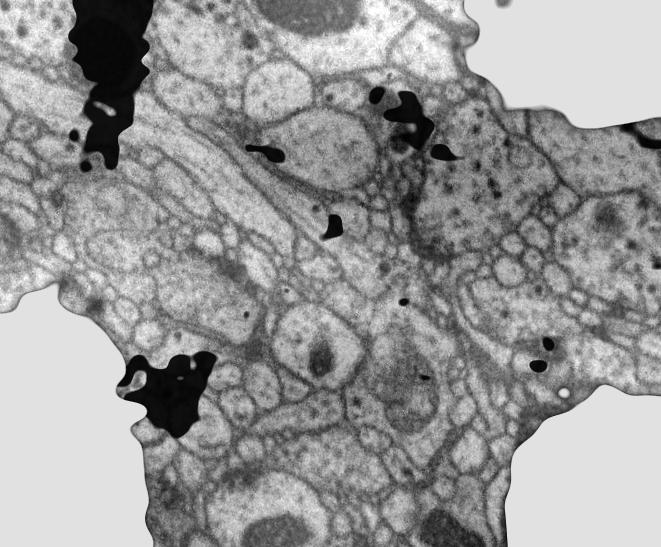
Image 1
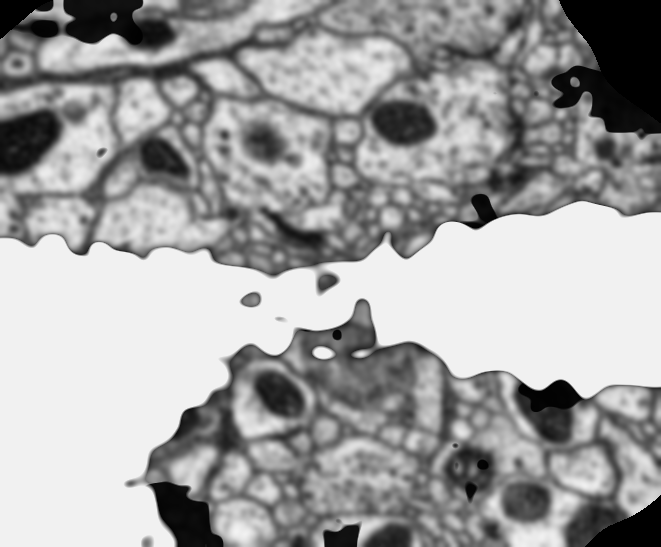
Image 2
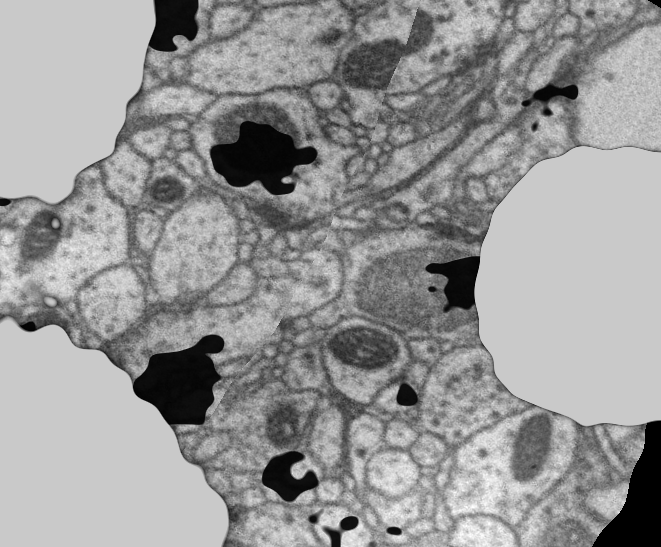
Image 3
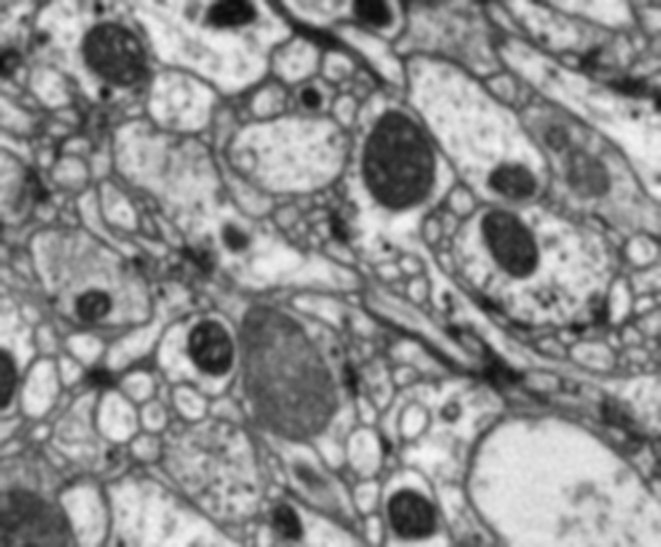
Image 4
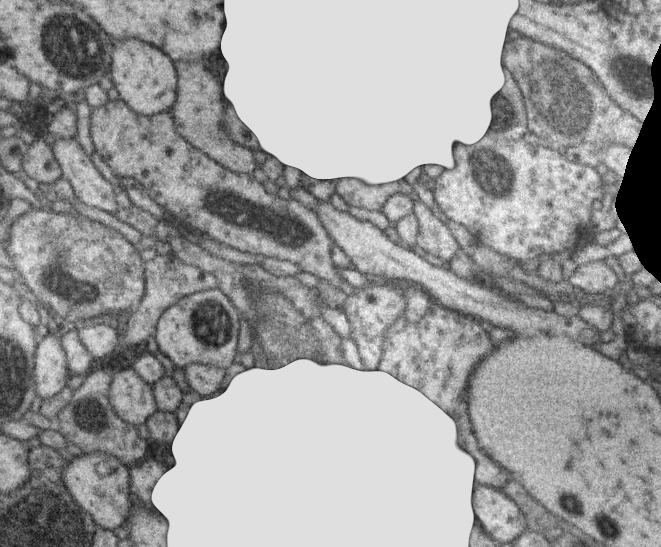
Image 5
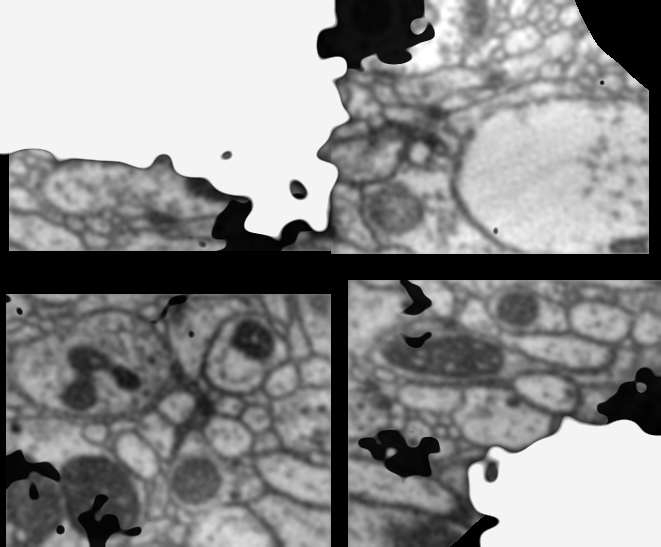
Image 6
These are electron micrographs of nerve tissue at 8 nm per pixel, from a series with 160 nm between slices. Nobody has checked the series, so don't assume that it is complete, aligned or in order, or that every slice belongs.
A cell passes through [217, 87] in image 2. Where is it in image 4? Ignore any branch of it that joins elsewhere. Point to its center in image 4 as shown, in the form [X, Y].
[388, 68]

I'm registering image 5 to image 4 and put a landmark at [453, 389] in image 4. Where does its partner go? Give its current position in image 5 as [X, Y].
[454, 332]

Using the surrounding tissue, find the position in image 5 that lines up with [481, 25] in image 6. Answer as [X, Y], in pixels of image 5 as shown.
[573, 239]

